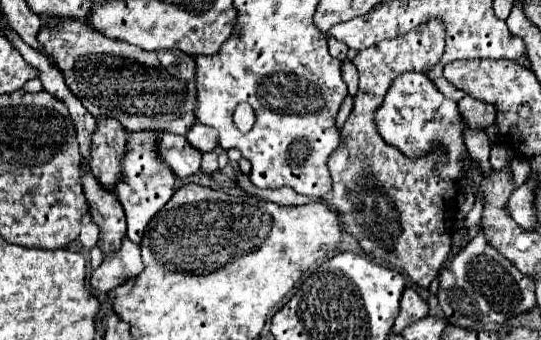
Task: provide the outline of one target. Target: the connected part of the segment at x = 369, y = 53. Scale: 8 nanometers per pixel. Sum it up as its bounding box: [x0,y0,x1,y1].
[328,18,456,288]

